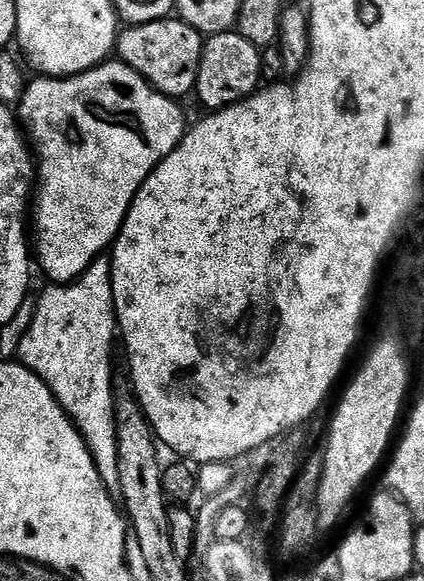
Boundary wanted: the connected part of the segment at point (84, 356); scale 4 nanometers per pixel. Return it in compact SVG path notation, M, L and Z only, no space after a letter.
M109 255L97 256L83 276L68 284L51 283L50 288L42 292L38 305L34 308L34 317L18 344L17 359L32 374L41 378L56 402L70 416L78 427L78 433L86 440L90 453L94 456L96 470L107 488L114 490L118 486L118 455L116 454L116 426L114 425L114 368L110 365L110 355L116 344L116 317L114 314L114 287L110 273Z

